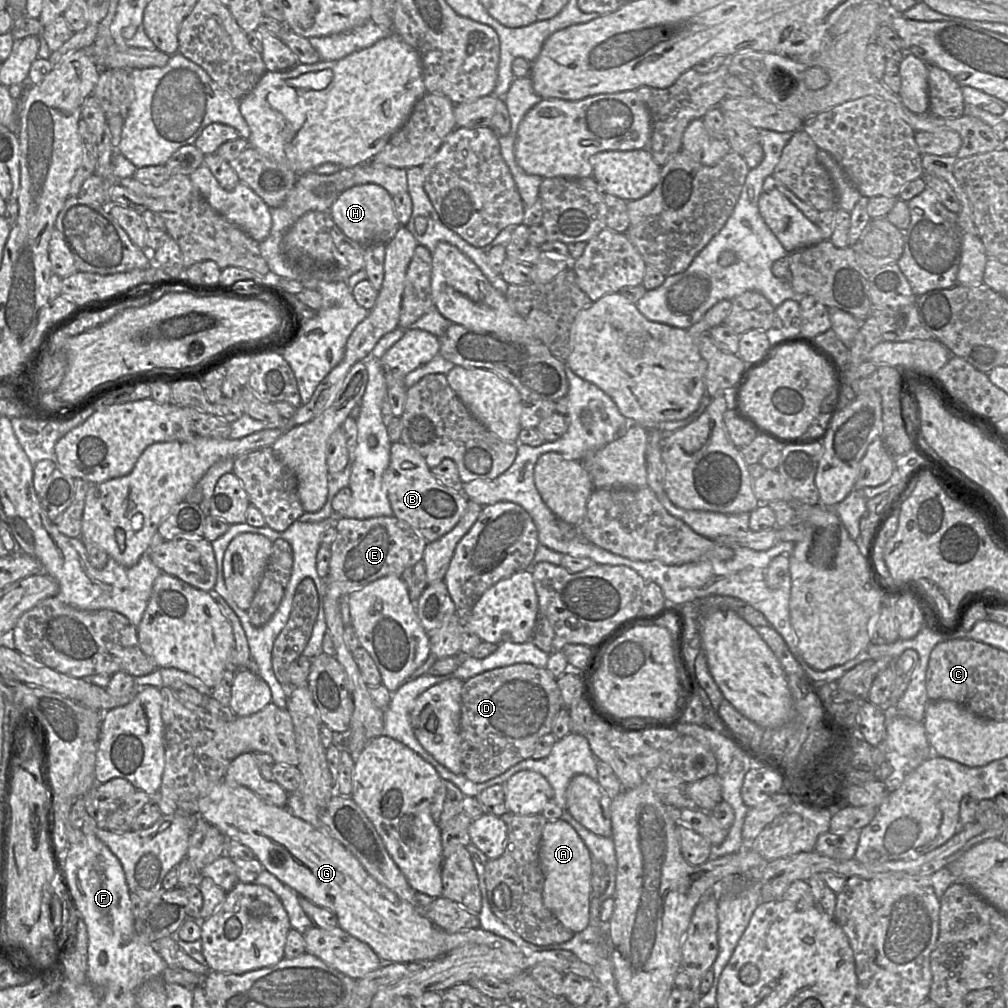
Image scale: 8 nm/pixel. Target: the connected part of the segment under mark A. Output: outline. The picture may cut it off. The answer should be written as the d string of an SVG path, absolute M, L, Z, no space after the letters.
M562 819L549 821L543 828L539 860L544 874L543 903L575 934L590 924L592 856L576 830Z

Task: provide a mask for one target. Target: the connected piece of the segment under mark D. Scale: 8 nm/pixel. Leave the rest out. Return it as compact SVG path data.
M519 663L489 670L464 681L460 717L461 774L475 783L482 783L531 758L537 742L551 733L553 720L563 708L557 678L546 667Z

